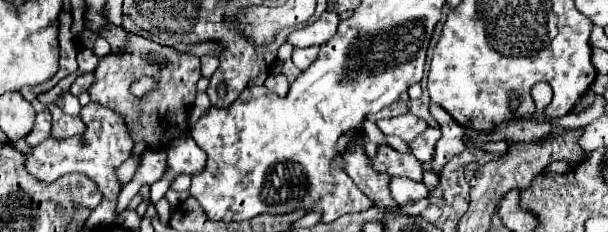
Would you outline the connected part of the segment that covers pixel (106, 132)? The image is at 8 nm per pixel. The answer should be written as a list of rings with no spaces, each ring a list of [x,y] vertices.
[[[90,102],[82,106],[80,118],[86,124],[86,130],[82,134],[76,134],[72,138],[48,136],[38,146],[32,146],[32,150],[26,154],[26,170],[42,182],[54,182],[64,174],[80,172],[86,174],[92,182],[96,182],[102,192],[102,198],[116,200],[122,190],[122,182],[118,180],[116,170],[124,160],[130,158],[130,152],[134,148],[134,140],[128,134],[124,116],[116,114],[116,110],[100,106],[98,102]]]

